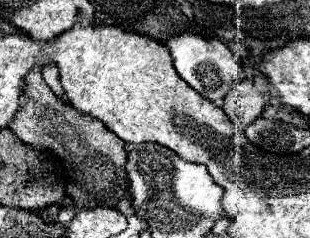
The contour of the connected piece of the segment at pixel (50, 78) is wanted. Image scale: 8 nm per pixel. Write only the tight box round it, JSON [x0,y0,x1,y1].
[42,64,64,98]

